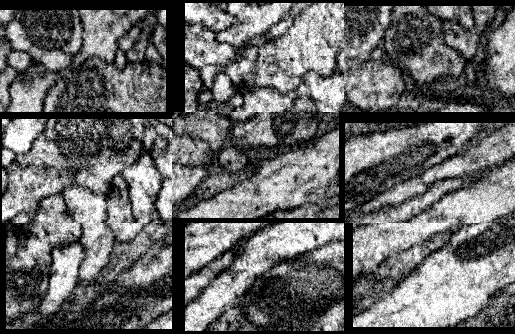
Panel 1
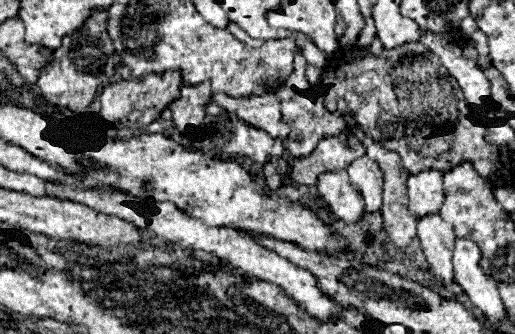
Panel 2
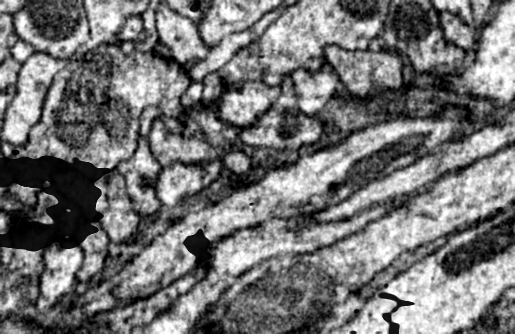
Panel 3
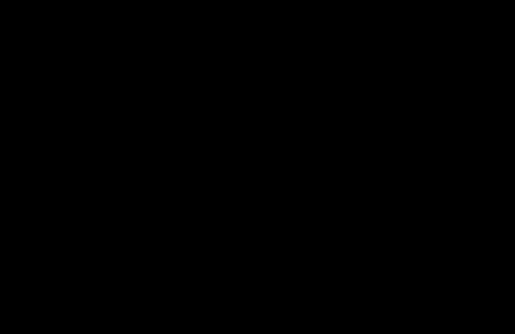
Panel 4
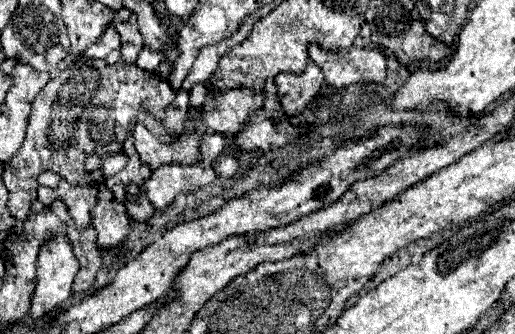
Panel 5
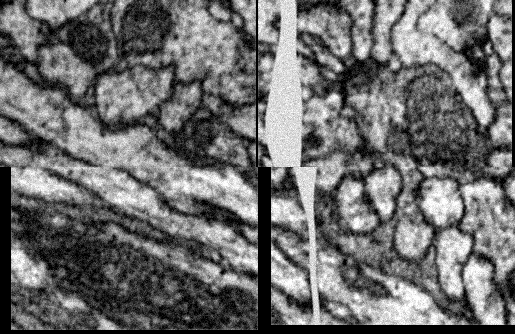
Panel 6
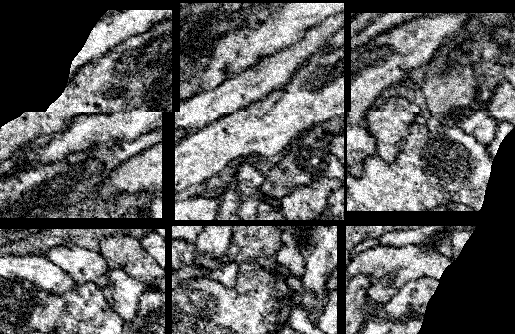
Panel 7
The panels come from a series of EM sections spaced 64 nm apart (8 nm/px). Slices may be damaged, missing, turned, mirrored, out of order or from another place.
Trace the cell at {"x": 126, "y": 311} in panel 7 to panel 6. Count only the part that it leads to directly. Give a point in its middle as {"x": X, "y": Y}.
{"x": 439, "y": 198}

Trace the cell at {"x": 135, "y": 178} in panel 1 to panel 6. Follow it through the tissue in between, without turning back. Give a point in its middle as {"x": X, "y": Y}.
{"x": 382, "y": 185}

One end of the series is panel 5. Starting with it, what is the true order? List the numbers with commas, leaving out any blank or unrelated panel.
5, 3, 1, 7, 2, 6

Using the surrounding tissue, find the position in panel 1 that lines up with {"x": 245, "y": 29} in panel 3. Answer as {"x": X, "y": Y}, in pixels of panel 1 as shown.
{"x": 258, "y": 32}

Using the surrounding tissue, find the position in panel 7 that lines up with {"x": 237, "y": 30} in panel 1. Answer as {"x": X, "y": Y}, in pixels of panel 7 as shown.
{"x": 356, "y": 276}

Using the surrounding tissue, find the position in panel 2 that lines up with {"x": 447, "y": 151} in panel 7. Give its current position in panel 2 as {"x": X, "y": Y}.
{"x": 133, "y": 27}

